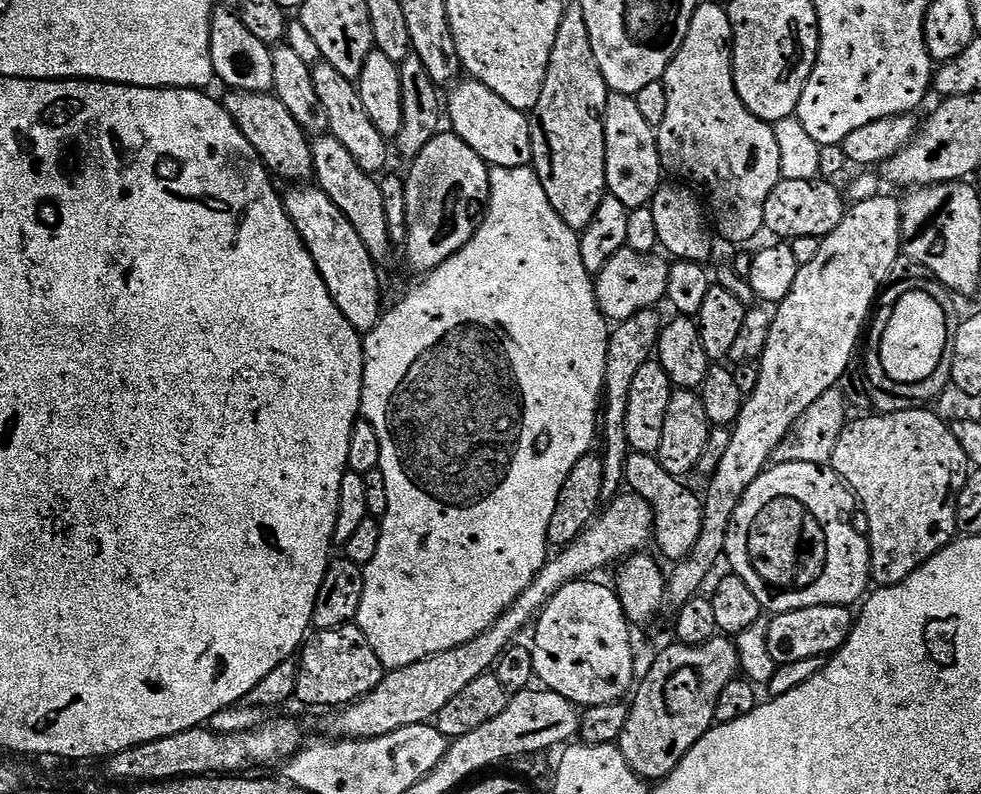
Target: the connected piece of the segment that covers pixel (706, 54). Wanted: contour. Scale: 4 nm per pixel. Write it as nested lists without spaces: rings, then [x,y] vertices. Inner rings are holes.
[[[697,3],[690,30],[668,67],[663,84],[668,90],[668,105],[665,121],[658,128],[661,149],[665,153],[672,152],[681,170],[708,191],[708,200],[716,215],[716,228],[730,243],[744,244],[754,239],[759,232],[765,231],[764,203],[770,190],[774,190],[782,178],[780,151],[775,127],[750,114],[738,94],[732,73],[732,28],[721,5]]]

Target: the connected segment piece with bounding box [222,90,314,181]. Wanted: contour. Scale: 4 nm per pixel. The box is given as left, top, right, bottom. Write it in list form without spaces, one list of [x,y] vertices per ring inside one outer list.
[[[228,90],[225,96],[222,96],[222,103],[226,111],[232,116],[236,127],[240,129],[243,139],[248,140],[256,147],[256,152],[281,176],[284,180],[312,180],[313,155],[312,146],[309,137],[305,135],[303,129],[298,126],[298,122],[290,116],[289,110],[279,101],[271,91],[267,92],[245,92],[243,90]]]

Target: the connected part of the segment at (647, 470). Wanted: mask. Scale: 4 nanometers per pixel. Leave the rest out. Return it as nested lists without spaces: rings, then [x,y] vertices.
[[[652,454],[629,455],[622,472],[628,475],[627,487],[644,498],[653,510],[655,546],[657,544],[660,547],[660,552],[666,559],[672,562],[683,561],[680,552],[689,548],[688,544],[694,548],[696,539],[703,529],[704,512],[701,497],[693,489],[687,488],[683,479],[670,475],[662,467],[659,459]]]

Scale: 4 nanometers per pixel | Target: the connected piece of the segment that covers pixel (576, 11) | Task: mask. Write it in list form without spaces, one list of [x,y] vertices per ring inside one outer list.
[[[579,2],[569,3],[564,9],[564,21],[558,30],[552,60],[548,64],[544,96],[538,109],[540,124],[548,139],[548,153],[541,158],[539,167],[552,175],[552,180],[544,180],[544,189],[554,210],[577,230],[583,230],[592,221],[606,195],[606,142],[604,121],[598,115],[598,105],[601,103],[600,96],[607,97],[609,92],[586,34],[582,6]]]

